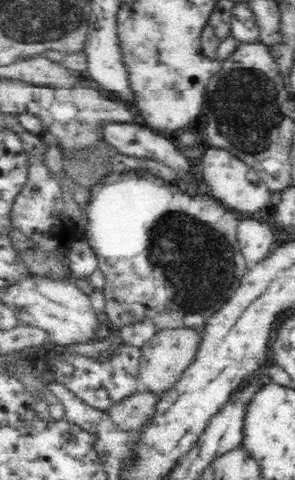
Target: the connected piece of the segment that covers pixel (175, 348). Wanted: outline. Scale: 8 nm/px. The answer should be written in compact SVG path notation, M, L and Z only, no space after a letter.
M178 328L152 334L140 347L139 366L135 380L140 391L161 395L169 390L181 376L183 369L194 359L201 334L199 329Z

